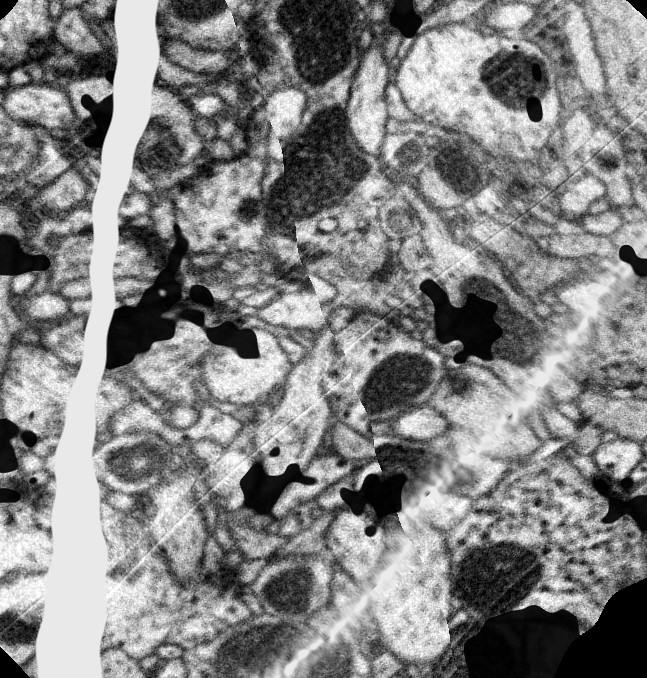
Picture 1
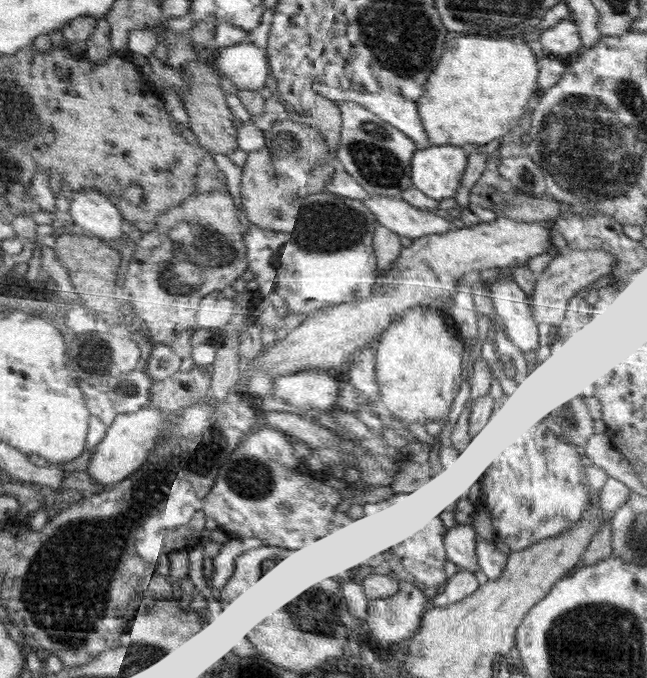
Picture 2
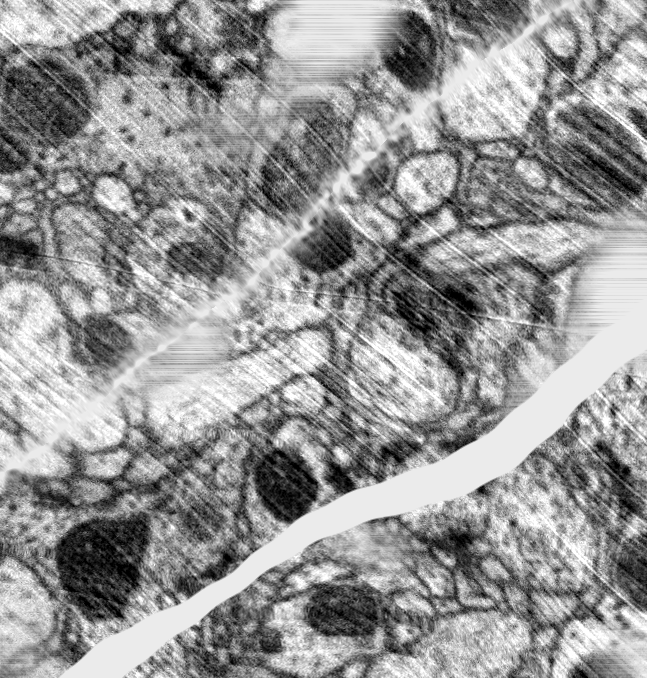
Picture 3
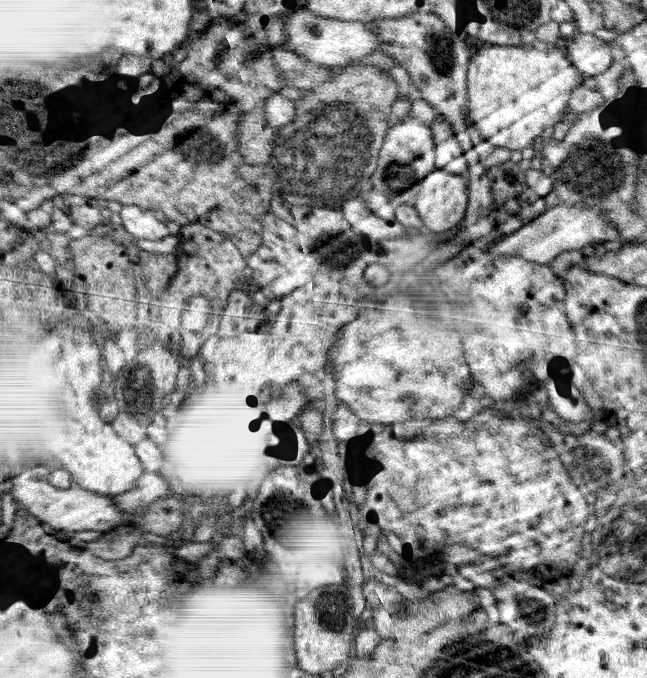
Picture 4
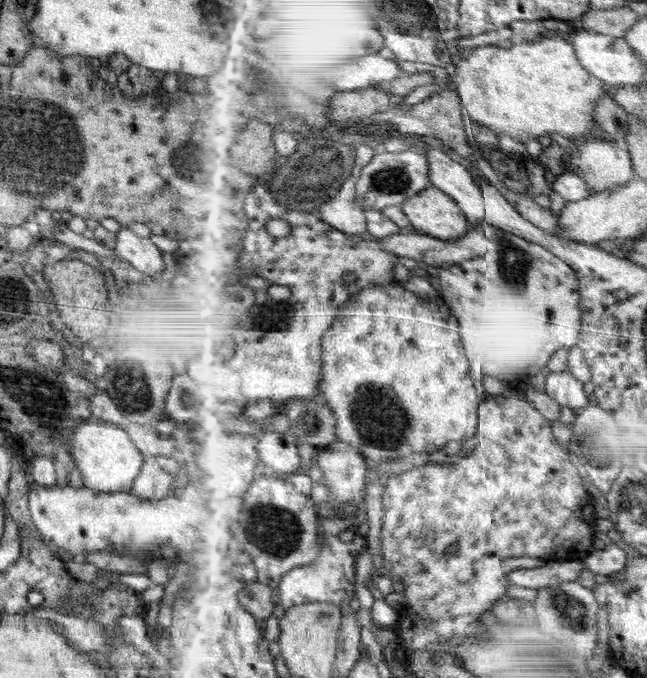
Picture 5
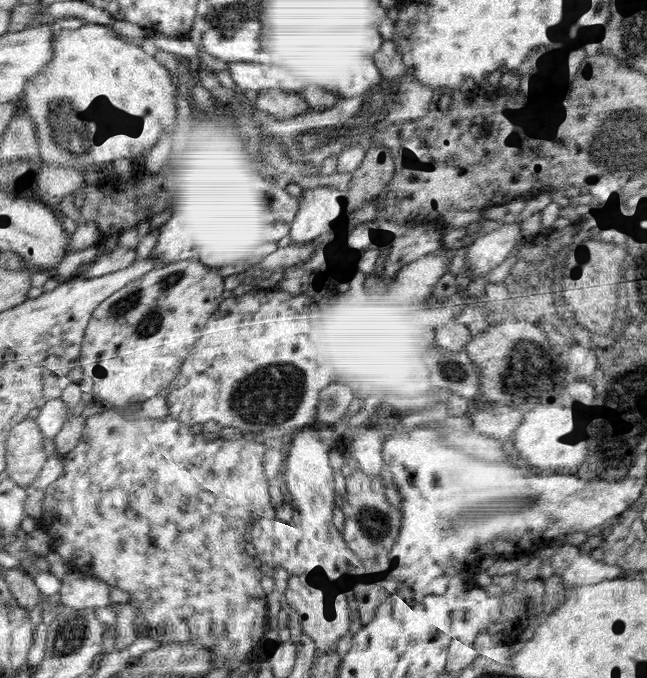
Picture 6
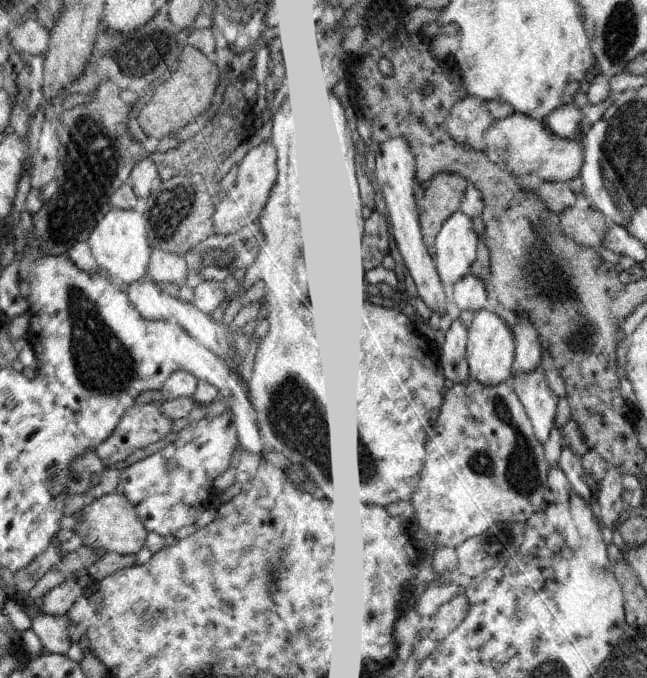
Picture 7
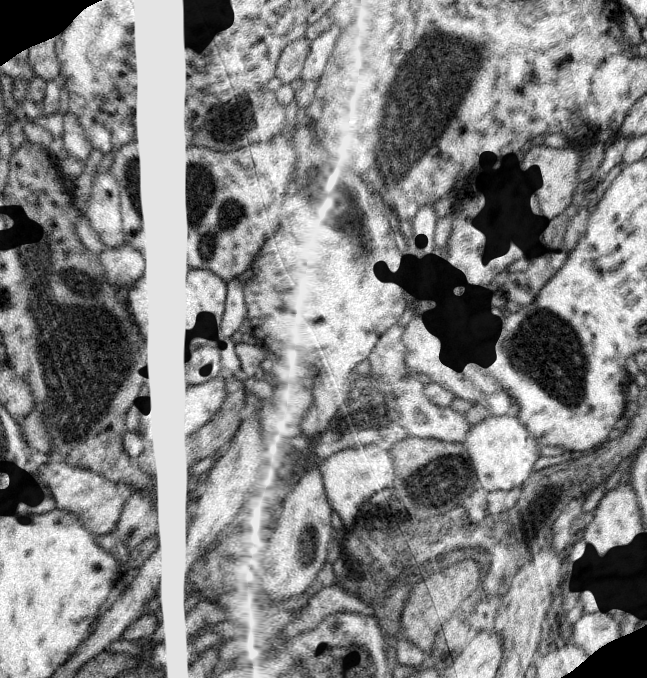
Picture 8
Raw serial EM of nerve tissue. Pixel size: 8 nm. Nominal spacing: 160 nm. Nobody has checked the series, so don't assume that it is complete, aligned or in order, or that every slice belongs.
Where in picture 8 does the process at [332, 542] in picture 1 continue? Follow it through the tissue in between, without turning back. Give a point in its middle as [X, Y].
[197, 305]

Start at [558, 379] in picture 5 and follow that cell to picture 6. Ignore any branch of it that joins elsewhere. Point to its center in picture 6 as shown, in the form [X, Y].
[52, 415]

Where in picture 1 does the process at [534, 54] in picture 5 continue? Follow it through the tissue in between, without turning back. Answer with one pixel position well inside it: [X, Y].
[412, 593]

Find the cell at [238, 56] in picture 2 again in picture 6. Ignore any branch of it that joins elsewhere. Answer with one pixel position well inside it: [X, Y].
[257, 76]

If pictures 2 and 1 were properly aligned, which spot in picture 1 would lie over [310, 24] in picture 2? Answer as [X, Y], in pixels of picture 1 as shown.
[572, 544]

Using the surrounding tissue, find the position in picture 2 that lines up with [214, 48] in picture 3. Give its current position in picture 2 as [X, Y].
[187, 74]

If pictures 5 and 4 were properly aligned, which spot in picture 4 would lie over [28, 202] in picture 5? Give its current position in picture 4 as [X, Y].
[31, 182]

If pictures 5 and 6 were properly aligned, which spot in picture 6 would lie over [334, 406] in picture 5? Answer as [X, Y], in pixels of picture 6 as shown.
[307, 388]

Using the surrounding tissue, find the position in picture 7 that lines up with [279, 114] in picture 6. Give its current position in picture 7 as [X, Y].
[560, 230]

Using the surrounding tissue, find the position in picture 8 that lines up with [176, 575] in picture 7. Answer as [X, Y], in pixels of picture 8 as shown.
[521, 118]

